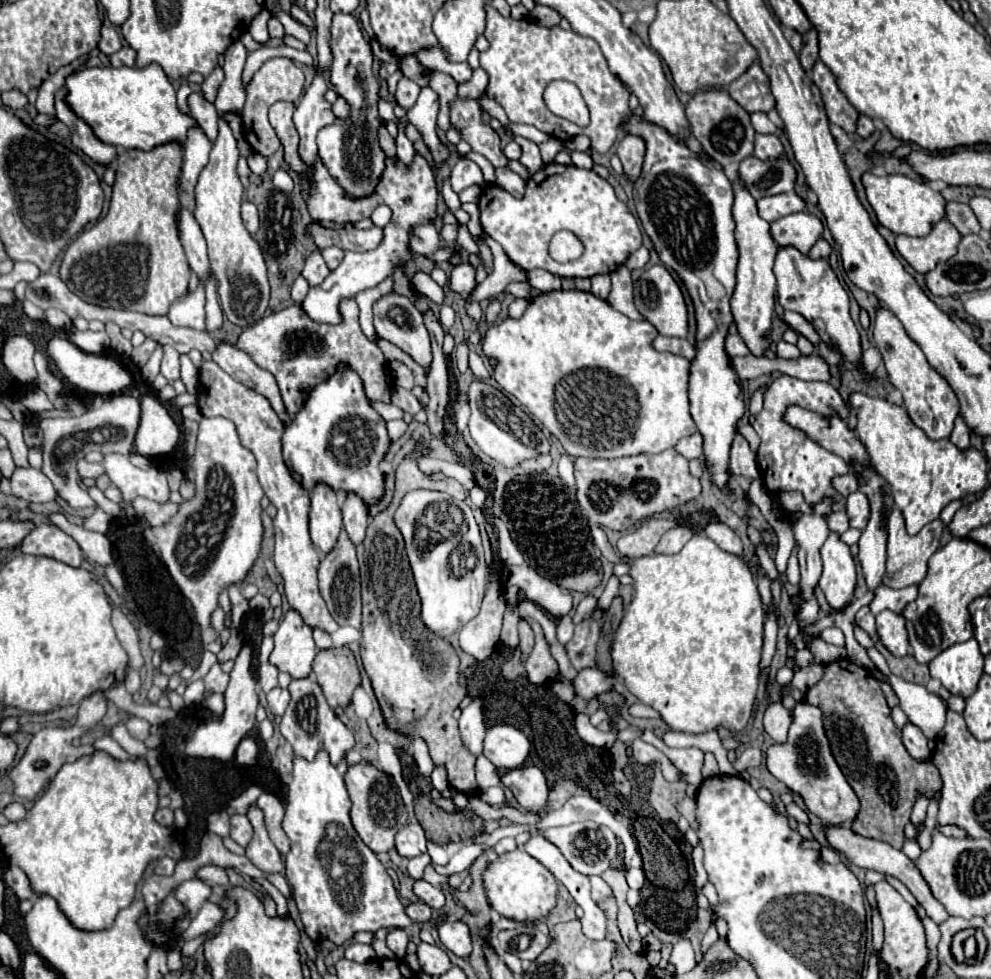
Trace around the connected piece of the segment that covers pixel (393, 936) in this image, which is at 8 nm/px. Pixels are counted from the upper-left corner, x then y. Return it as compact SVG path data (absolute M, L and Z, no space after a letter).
M394 928L394 930L390 930L390 932L388 932L386 944L388 944L388 948L390 948L398 958L402 958L402 956L404 956L404 952L406 952L408 936L406 936L406 932L404 932L404 930Z

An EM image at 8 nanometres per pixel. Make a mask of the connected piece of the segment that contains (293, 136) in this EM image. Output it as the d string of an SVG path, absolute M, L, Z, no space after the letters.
M286 102L274 104L274 108L270 108L270 124L278 132L278 138L282 140L282 146L286 150L284 160L286 160L288 168L302 174L302 170L306 170L306 166L302 164L302 160L298 160L298 132L292 122L294 108L296 108L294 104L286 104Z

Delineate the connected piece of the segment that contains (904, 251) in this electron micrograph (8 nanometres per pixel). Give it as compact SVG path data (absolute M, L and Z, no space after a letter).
M940 220L924 238L898 236L896 248L918 272L926 274L938 262L946 262L956 254L960 238L960 232L948 220Z

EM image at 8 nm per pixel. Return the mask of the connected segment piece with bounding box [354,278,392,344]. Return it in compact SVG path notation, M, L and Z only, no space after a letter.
M386 278L382 284L378 284L376 288L370 288L366 292L360 292L354 300L356 304L360 306L360 326L362 326L362 332L368 340L372 340L374 344L380 340L380 336L376 334L374 330L374 324L372 324L372 304L374 300L378 300L378 296L384 296L386 292L392 292L392 278Z

